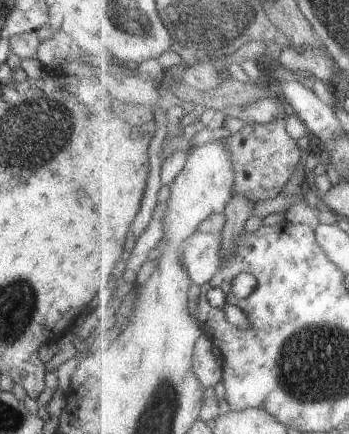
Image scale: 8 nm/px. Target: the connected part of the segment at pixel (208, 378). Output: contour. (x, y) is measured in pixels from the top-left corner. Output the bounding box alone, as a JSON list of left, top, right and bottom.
[194,335,225,388]

